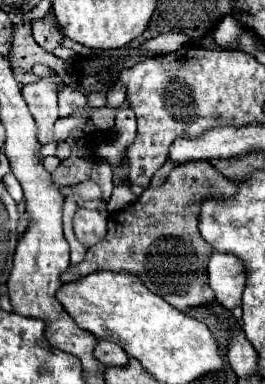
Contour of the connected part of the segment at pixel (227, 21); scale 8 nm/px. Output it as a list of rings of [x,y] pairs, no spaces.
[[[226,16],[224,20],[218,22],[218,26],[214,30],[214,40],[222,48],[236,48],[236,38],[240,34],[242,34],[242,26],[232,16]]]

